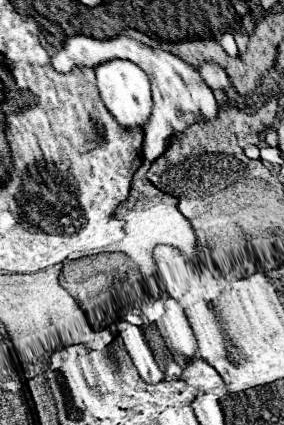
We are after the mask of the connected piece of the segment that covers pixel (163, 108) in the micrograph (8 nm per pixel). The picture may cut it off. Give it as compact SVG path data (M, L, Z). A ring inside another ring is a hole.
M74 35L66 39L66 45L52 57L52 67L58 73L70 73L74 67L98 67L106 61L112 59L130 59L136 63L150 79L152 85L152 99L154 99L154 109L152 117L148 123L142 127L144 129L144 157L152 163L172 143L172 135L178 131L186 131L190 125L198 121L210 121L218 117L218 103L214 99L212 89L200 79L198 71L178 59L172 53L166 53L162 49L152 49L140 41L130 39L128 35L118 35L114 39L94 39L86 35Z

